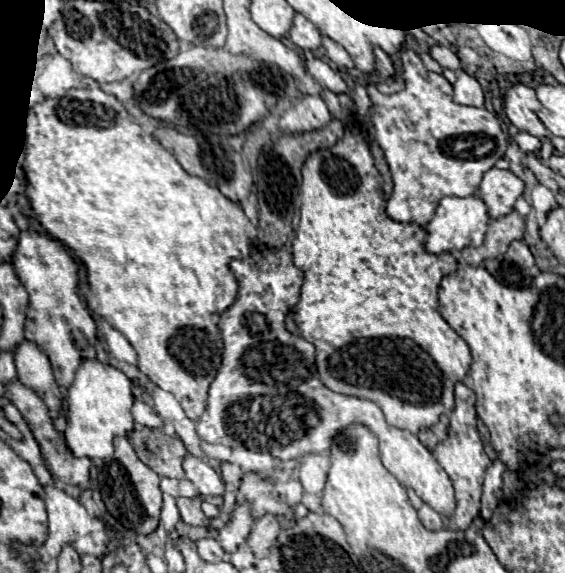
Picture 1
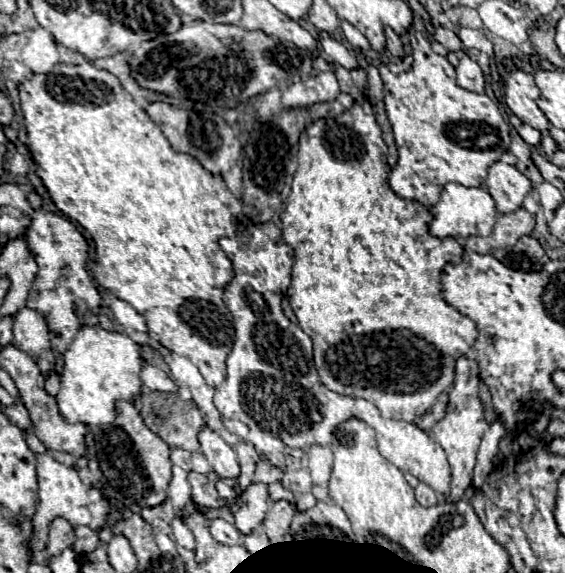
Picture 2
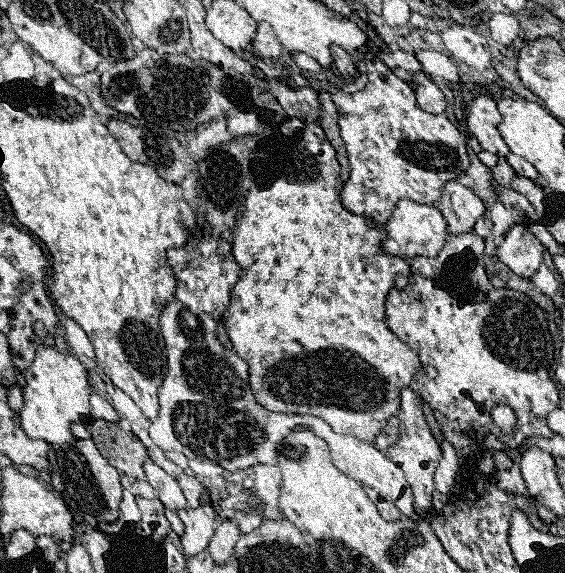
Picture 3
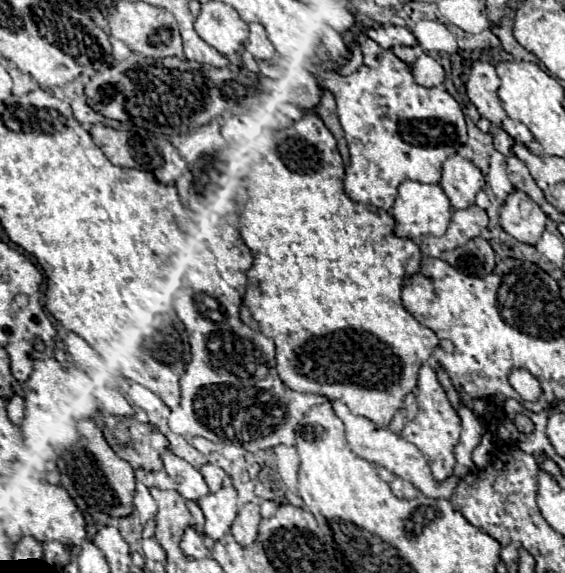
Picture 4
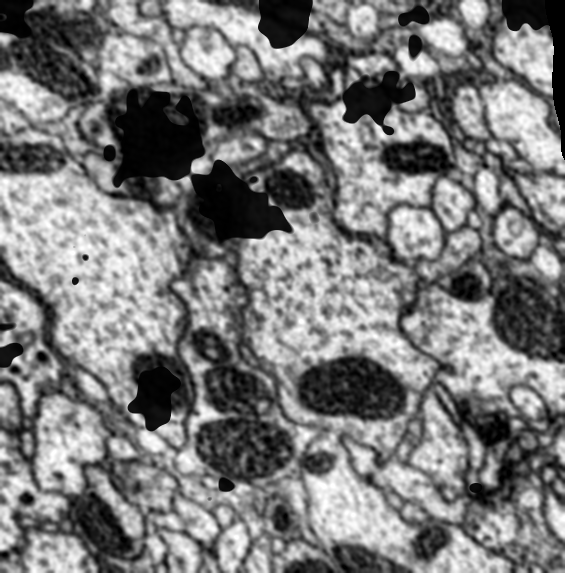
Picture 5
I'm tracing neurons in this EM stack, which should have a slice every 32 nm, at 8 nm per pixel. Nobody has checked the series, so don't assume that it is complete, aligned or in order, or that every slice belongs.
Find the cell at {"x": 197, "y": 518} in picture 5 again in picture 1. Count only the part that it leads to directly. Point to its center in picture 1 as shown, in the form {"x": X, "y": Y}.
{"x": 203, "y": 476}

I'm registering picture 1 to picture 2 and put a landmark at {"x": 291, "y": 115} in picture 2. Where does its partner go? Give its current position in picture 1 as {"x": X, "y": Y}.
{"x": 289, "y": 146}

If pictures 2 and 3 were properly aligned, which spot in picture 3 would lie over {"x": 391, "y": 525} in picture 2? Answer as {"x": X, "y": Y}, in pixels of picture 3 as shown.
{"x": 352, "y": 537}

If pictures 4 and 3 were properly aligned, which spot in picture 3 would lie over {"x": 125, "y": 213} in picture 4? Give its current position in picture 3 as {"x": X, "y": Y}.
{"x": 135, "y": 205}

